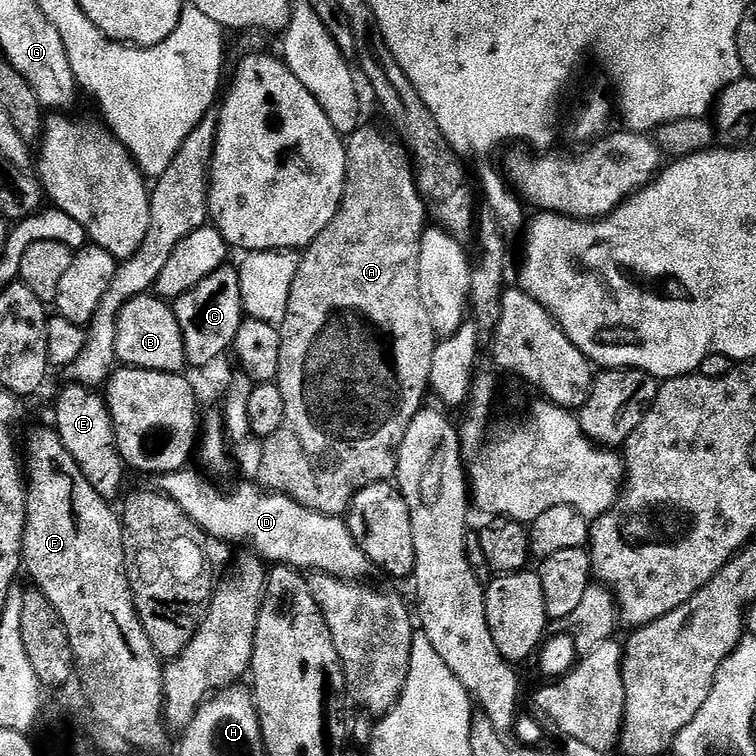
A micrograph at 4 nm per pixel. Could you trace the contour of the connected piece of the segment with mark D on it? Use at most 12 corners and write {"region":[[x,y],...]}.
{"region":[[193,470],[155,477],[216,540],[276,566],[360,582],[341,517],[255,483],[219,492]]}

